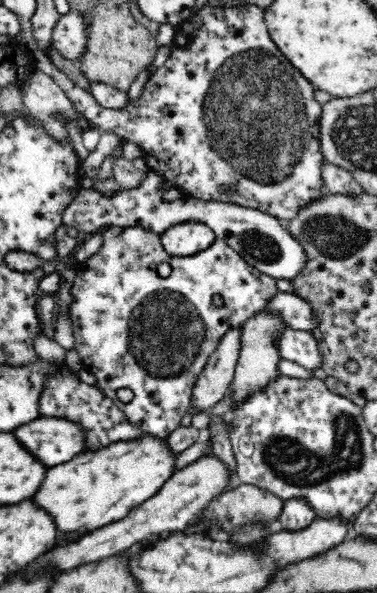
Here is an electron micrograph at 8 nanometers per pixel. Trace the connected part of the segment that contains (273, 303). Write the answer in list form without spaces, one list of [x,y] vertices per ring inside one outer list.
[[[278,291],[276,296],[272,296],[264,311],[268,313],[276,313],[280,315],[288,326],[294,330],[312,330],[316,328],[316,315],[314,315],[314,309],[312,309],[312,303],[308,302],[308,299],[304,301],[304,298],[298,297],[296,293],[288,293]]]

